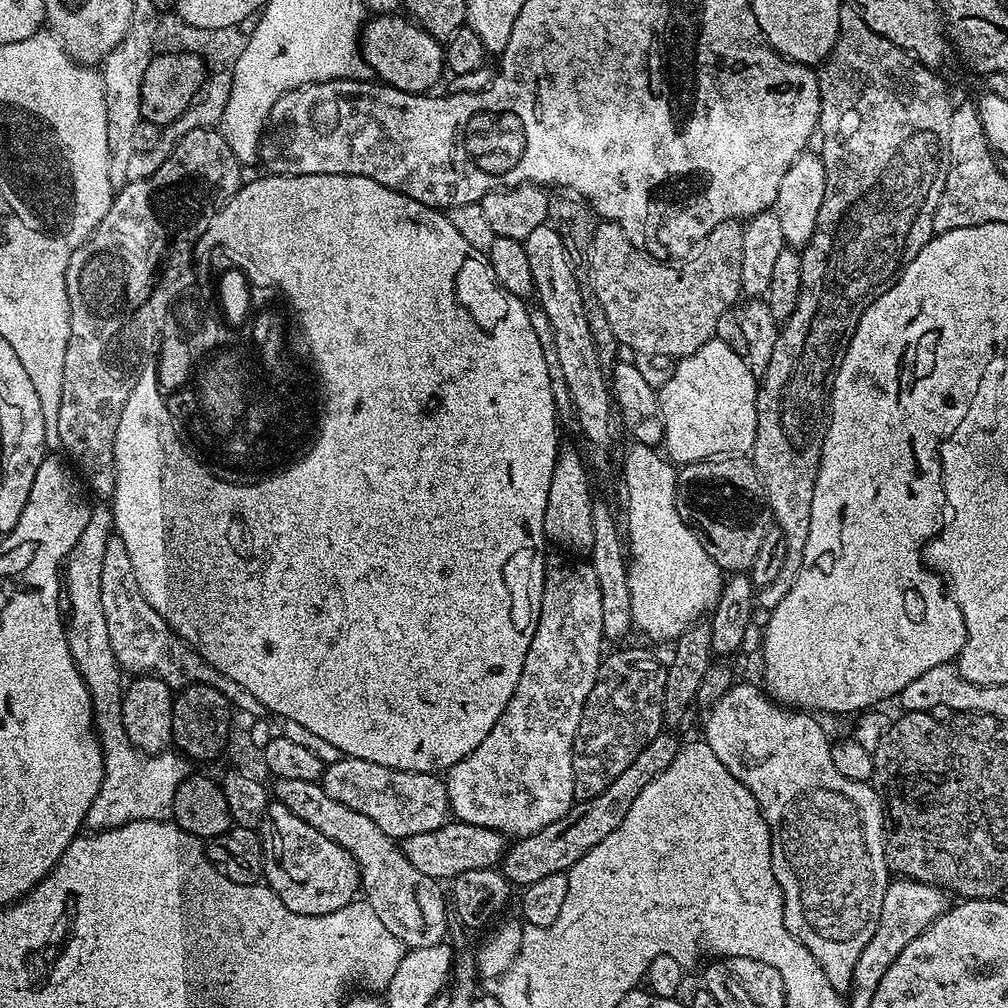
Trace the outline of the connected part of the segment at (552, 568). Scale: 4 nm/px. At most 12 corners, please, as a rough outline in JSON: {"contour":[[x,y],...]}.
{"contour":[[549,555],[522,678],[447,769],[459,823],[519,838],[574,803],[606,644],[587,559]]}

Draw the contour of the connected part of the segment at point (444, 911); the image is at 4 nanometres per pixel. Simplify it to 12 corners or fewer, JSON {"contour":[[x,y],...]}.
{"contour":[[282,778],[275,803],[338,842],[363,899],[405,949],[445,943],[441,881],[319,782]]}

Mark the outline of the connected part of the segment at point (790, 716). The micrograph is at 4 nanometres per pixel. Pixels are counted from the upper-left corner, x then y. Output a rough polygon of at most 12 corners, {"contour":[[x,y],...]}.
{"contour":[[733,683],[702,739],[754,794],[786,930],[853,987],[884,805],[804,710]]}

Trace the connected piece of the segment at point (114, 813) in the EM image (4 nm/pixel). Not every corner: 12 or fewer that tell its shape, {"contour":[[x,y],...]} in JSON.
{"contour":[[111,507],[62,568],[70,654],[92,699],[102,786],[84,823],[167,821],[186,760],[142,755],[122,726],[122,669],[102,614]]}

